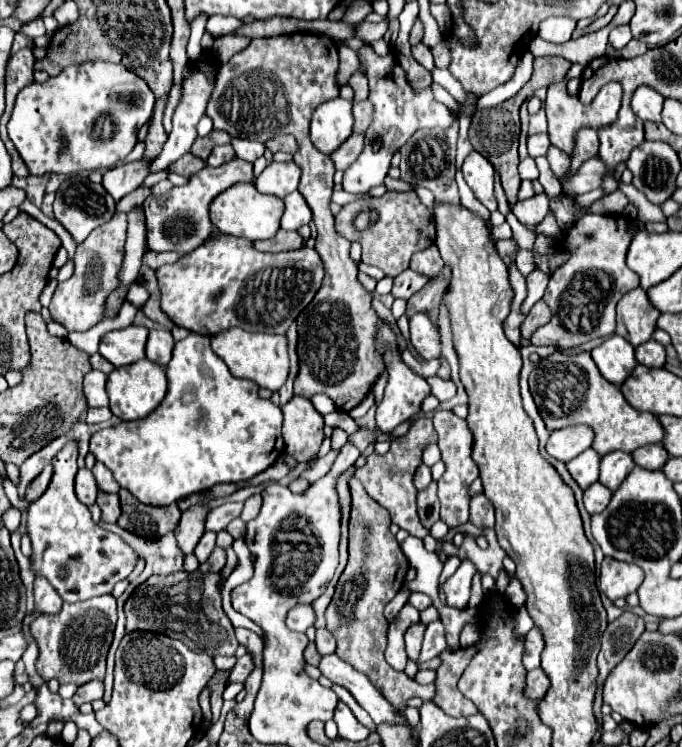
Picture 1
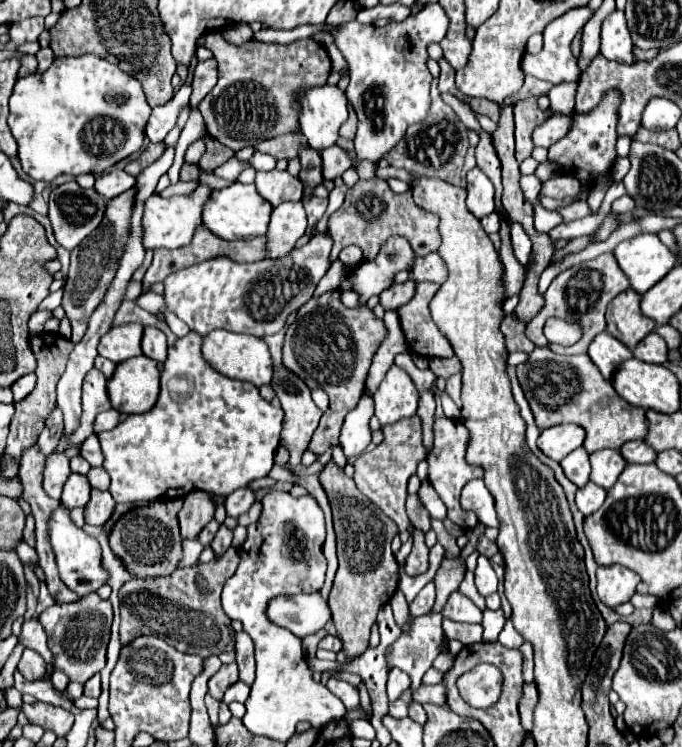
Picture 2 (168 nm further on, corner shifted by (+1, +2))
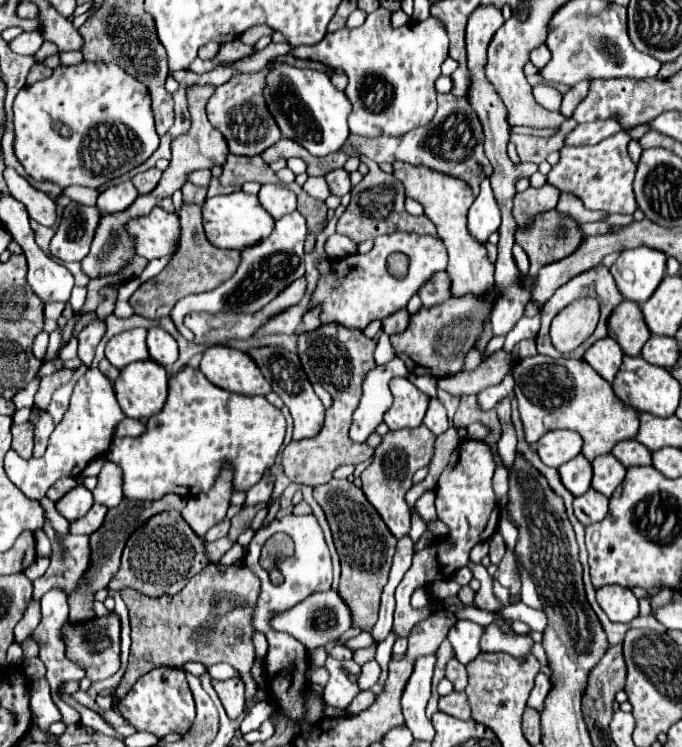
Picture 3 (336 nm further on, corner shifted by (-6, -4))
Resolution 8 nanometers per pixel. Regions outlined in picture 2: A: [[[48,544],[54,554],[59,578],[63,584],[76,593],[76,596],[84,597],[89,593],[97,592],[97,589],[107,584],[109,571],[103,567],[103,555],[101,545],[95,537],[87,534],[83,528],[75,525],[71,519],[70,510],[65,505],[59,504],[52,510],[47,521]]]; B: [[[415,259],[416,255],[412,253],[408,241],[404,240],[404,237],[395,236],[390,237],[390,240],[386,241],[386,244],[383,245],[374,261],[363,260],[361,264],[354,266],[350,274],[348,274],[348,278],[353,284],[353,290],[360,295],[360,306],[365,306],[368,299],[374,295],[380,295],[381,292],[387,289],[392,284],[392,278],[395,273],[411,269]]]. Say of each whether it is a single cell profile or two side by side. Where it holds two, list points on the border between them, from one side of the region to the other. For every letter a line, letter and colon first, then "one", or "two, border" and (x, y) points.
A: one
B: one

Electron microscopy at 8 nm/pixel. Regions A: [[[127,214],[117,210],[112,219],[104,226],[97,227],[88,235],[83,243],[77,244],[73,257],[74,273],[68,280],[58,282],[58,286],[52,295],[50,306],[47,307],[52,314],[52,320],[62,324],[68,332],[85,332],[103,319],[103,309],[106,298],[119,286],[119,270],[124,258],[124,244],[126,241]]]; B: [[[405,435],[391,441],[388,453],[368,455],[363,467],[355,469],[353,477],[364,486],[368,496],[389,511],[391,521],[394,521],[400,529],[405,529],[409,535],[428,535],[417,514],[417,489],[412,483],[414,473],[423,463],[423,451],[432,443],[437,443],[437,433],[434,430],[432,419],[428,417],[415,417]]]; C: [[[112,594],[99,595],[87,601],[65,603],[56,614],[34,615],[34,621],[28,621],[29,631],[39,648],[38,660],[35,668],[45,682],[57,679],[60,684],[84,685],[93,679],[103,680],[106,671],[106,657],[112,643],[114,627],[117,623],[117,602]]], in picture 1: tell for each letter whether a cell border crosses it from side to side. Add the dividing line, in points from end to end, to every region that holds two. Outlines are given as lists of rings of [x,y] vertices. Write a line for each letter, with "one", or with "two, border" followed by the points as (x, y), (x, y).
A: one
B: one
C: one

